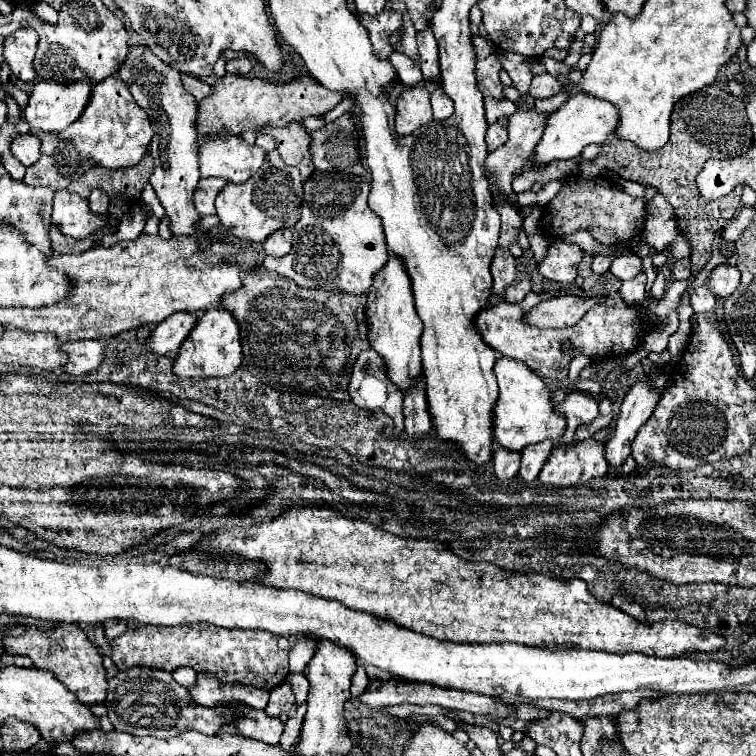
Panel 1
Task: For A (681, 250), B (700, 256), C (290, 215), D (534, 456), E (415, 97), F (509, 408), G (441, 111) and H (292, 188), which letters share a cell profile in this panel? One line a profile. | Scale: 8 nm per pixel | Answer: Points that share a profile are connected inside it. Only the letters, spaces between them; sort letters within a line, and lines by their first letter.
A
B
C H
D
E
F
G

